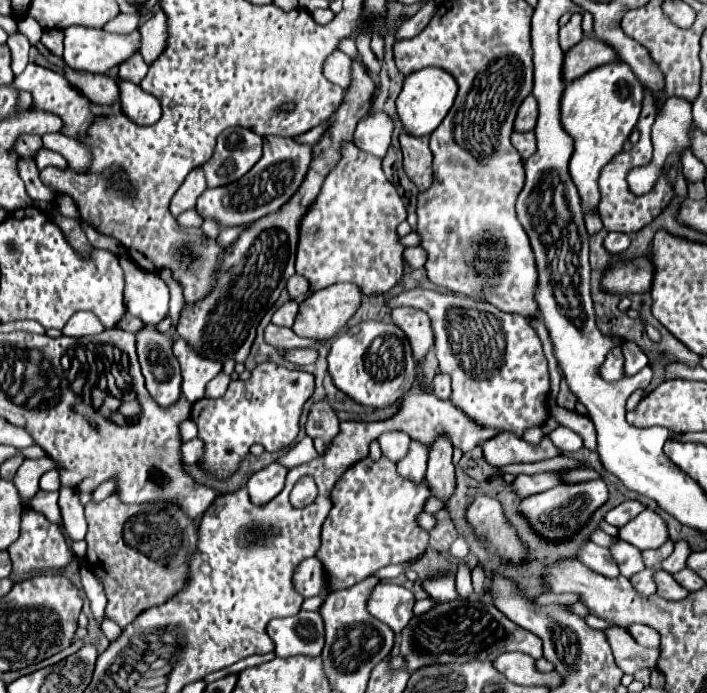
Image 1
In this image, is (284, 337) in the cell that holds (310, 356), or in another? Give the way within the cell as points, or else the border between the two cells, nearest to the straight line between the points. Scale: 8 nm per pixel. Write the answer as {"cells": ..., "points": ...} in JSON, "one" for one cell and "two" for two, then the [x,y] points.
{"cells":"two","points":[[284,351],[306,347],[317,349]]}

